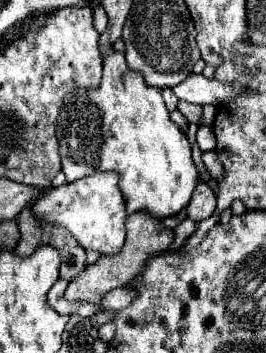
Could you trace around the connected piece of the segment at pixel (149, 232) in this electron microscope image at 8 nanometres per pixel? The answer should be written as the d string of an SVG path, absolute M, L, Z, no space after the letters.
M136 212L136 214L130 214L128 220L126 220L126 242L122 246L122 250L114 256L102 256L98 258L96 264L92 266L86 266L86 272L82 272L78 278L74 278L64 296L66 300L70 302L90 302L90 304L100 304L104 294L108 294L110 290L114 288L120 288L120 286L126 286L126 284L132 284L134 278L144 270L146 262L160 254L160 252L166 252L172 244L174 236L170 230L162 230L160 226L160 220L158 218L152 218L144 212Z

